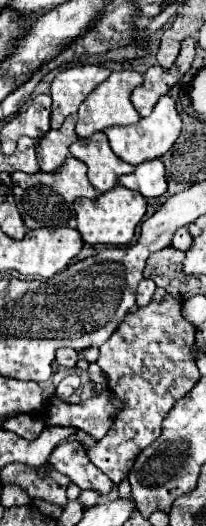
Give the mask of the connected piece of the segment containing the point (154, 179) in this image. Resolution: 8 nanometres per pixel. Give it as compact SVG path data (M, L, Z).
M147 160L147 164L139 164L135 172L119 178L119 184L141 192L145 198L157 198L167 190L165 166L161 160Z

